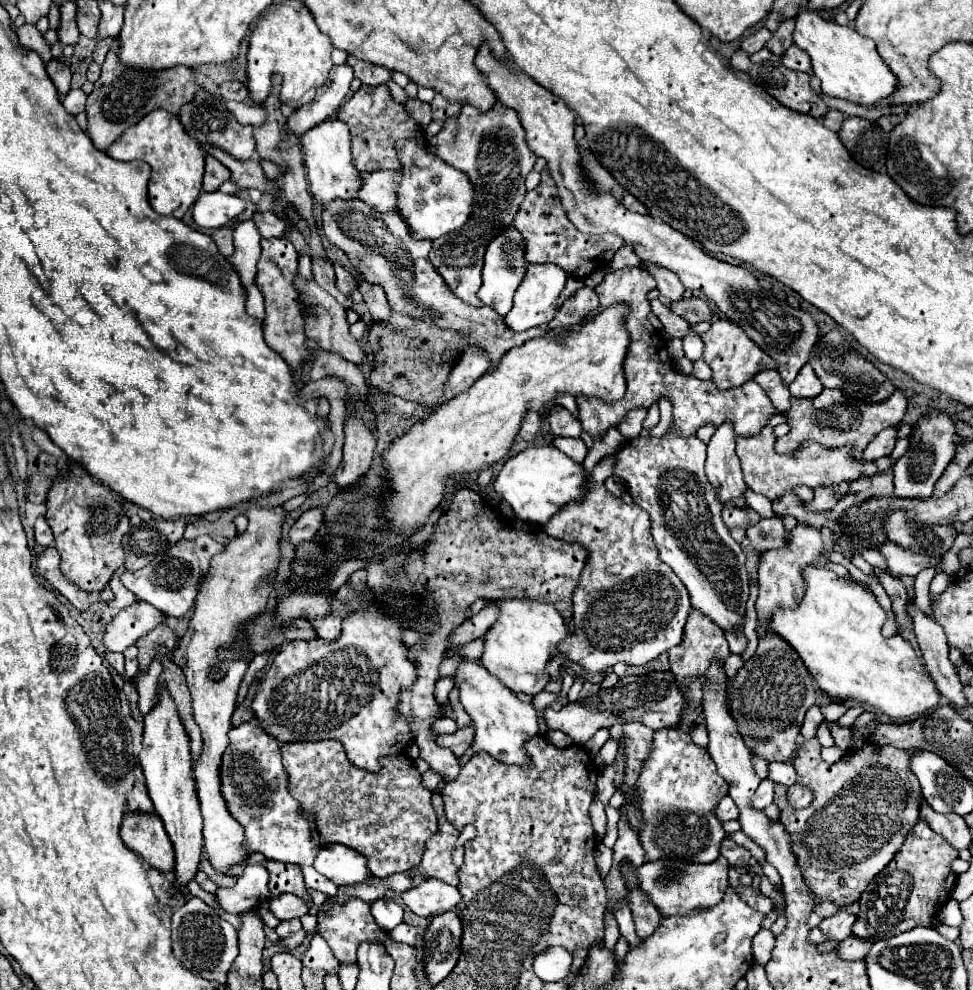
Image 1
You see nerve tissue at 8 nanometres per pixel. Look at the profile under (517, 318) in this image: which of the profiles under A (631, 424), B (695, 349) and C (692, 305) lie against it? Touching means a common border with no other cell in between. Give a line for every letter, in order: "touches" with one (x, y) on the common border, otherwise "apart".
A: apart
B: apart
C: apart

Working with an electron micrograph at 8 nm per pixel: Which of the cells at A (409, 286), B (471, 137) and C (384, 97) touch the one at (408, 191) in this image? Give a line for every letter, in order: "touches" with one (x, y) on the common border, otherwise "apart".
A: touches (409, 230)
B: touches (469, 181)
C: touches (396, 149)

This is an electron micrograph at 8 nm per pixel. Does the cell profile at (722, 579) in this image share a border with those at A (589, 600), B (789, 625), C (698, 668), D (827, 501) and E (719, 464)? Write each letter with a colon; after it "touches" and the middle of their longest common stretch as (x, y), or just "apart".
A: touches (660, 558)
B: apart
C: touches (708, 617)
D: apart
E: touches (708, 477)

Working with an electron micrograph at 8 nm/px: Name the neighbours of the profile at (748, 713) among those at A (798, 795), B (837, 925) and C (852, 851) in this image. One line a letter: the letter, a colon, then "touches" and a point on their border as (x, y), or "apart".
A: apart
B: apart
C: touches (794, 754)

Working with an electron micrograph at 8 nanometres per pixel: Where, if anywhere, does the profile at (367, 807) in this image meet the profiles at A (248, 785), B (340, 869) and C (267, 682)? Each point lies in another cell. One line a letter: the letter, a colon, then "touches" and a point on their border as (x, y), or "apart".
A: touches (289, 790)
B: touches (354, 850)
C: touches (345, 753)

